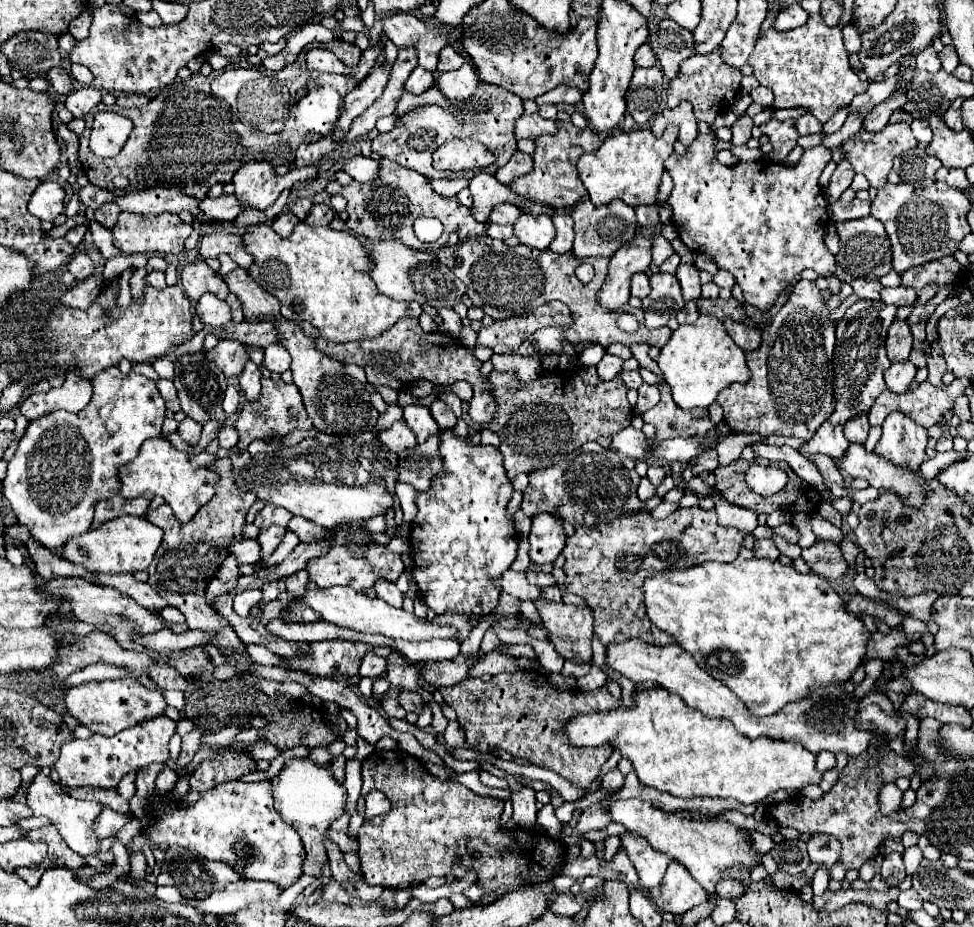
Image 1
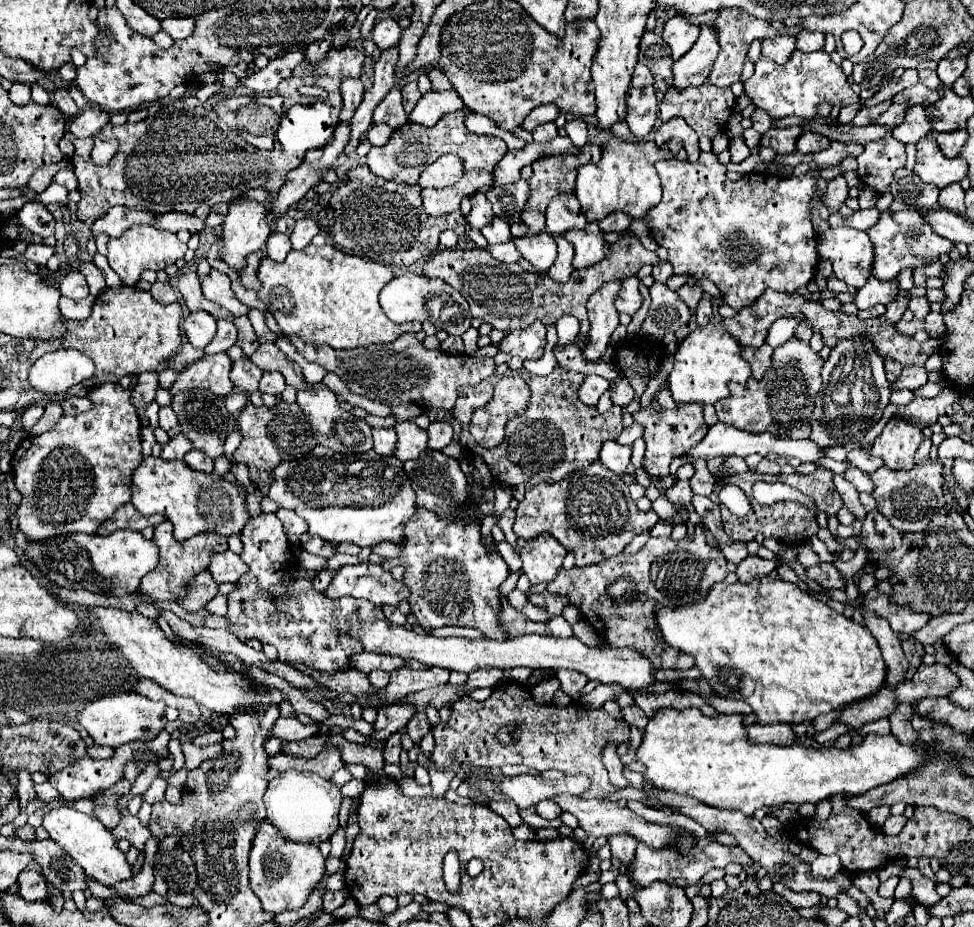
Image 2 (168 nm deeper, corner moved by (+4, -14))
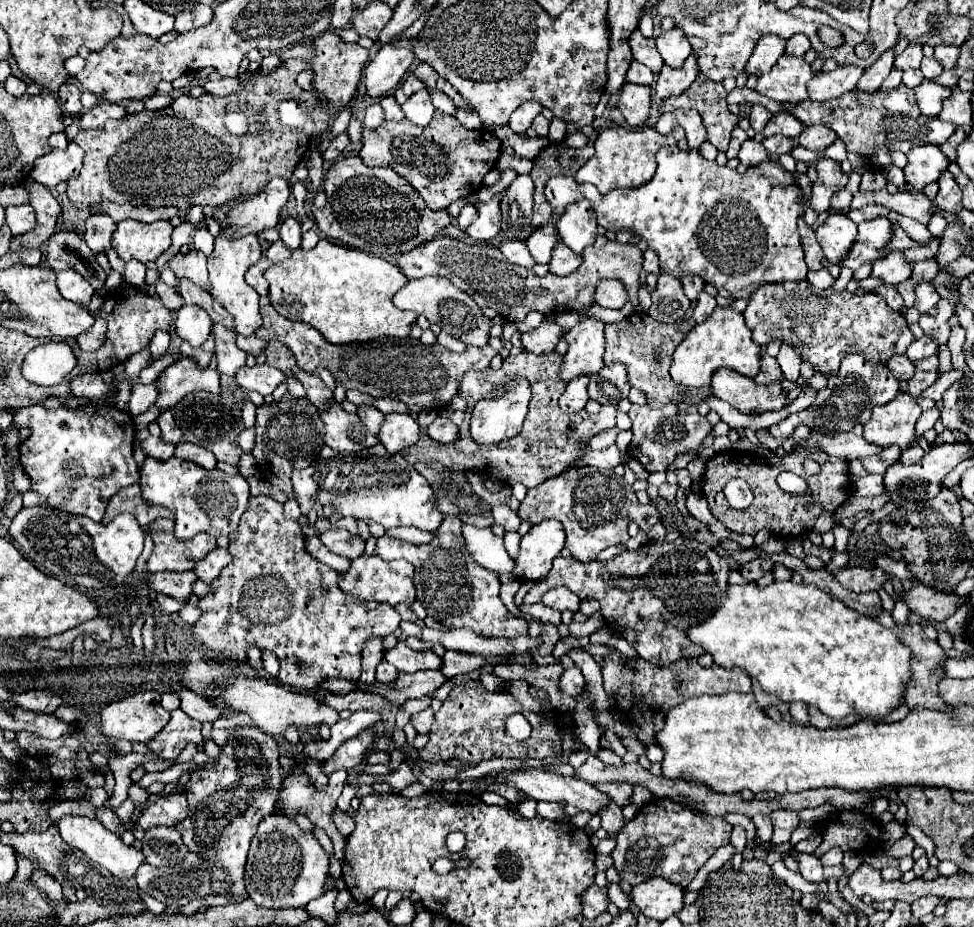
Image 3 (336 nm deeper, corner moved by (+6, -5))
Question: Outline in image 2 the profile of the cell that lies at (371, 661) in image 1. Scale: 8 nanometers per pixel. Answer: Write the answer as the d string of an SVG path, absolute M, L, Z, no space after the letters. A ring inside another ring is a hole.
M379 669L371 671L367 677L369 677L369 683L371 683L375 689L381 689L381 687L385 687L385 685L389 683L389 673L379 671Z

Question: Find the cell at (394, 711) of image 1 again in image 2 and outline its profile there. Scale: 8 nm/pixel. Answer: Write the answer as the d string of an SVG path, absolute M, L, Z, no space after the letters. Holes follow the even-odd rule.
M391 703L381 709L377 709L377 721L375 721L375 739L385 743L387 737L395 731L401 731L407 721L413 717L413 705L411 703Z

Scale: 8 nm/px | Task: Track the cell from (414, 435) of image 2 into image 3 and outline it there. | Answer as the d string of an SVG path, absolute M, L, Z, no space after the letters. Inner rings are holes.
M387 414L381 424L377 440L391 452L401 452L403 448L419 440L419 424L409 414Z

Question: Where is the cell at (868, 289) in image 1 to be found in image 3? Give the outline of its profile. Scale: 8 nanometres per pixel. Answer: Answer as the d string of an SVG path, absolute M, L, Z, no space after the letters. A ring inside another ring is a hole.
M889 252L883 258L879 258L873 264L873 274L875 278L881 278L885 284L899 284L907 280L913 272L913 266L905 260L903 252Z

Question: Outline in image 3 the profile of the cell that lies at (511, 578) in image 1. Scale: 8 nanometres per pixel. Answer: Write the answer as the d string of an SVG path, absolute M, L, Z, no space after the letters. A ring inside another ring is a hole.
M521 604L521 608L519 608L523 614L531 614L531 616L535 616L537 620L541 620L543 624L545 622L551 622L551 624L561 624L561 612L559 610L555 610L555 608L549 608L549 606L545 606L545 604L533 604L533 606L527 606L527 604Z

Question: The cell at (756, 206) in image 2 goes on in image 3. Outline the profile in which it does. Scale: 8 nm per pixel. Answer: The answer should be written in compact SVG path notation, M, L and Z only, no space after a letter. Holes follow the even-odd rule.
M663 146L657 154L657 172L641 188L619 188L601 196L591 184L577 184L573 176L553 176L545 186L547 202L553 208L553 218L559 218L567 204L575 204L583 198L591 200L605 230L633 230L647 240L649 248L659 256L659 266L665 274L683 278L687 274L701 276L715 288L725 288L733 298L749 298L759 286L769 282L801 282L807 274L803 260L803 246L797 230L801 214L801 190L791 172L779 162L765 160L739 174L733 168L717 166L701 156L699 150L679 150L677 146Z

